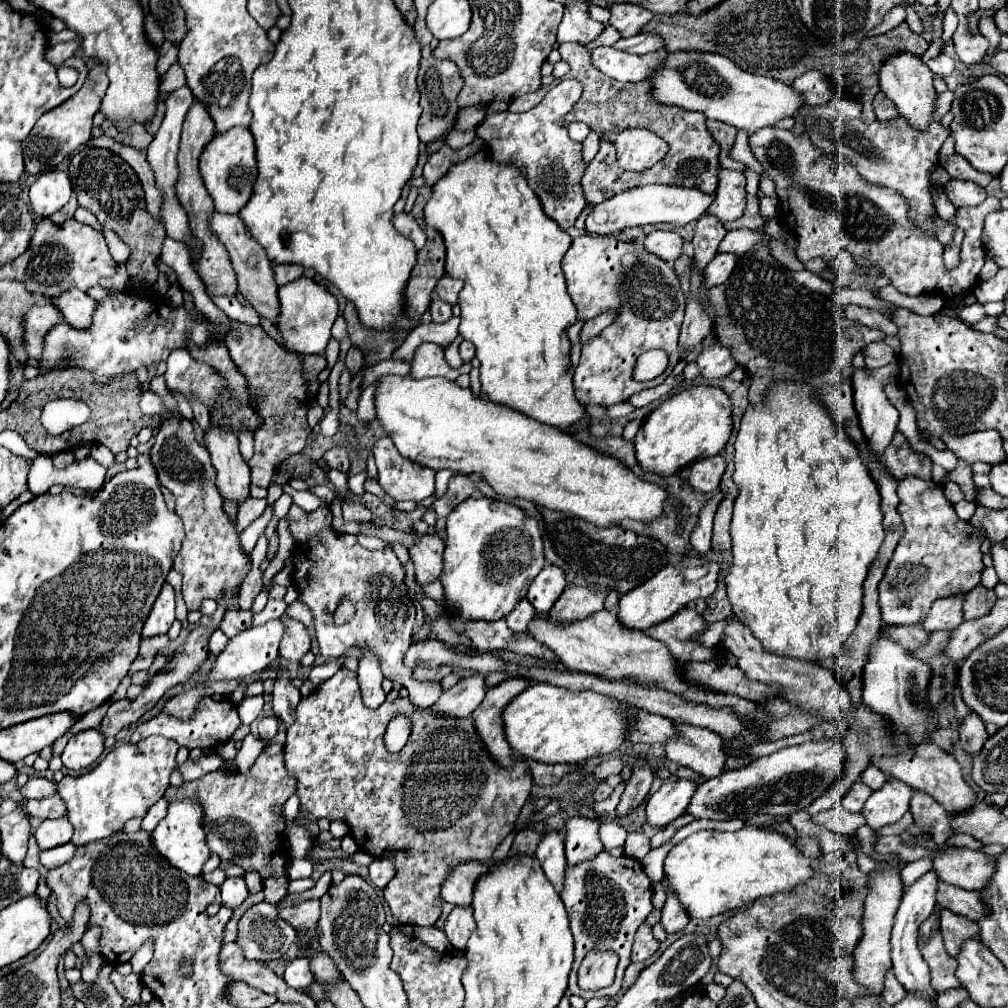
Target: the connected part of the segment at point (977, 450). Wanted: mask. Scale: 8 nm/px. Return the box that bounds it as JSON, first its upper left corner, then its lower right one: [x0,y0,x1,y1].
[942,431,1006,465]

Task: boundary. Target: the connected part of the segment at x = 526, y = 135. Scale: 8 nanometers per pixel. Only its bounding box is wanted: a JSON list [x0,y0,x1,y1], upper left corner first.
[476,79,586,229]

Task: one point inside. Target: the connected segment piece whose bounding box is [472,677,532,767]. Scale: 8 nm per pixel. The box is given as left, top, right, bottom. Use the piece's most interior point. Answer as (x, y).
(488, 717)

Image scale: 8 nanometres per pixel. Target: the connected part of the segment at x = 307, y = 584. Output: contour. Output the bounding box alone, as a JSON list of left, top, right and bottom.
[294,529,444,707]

